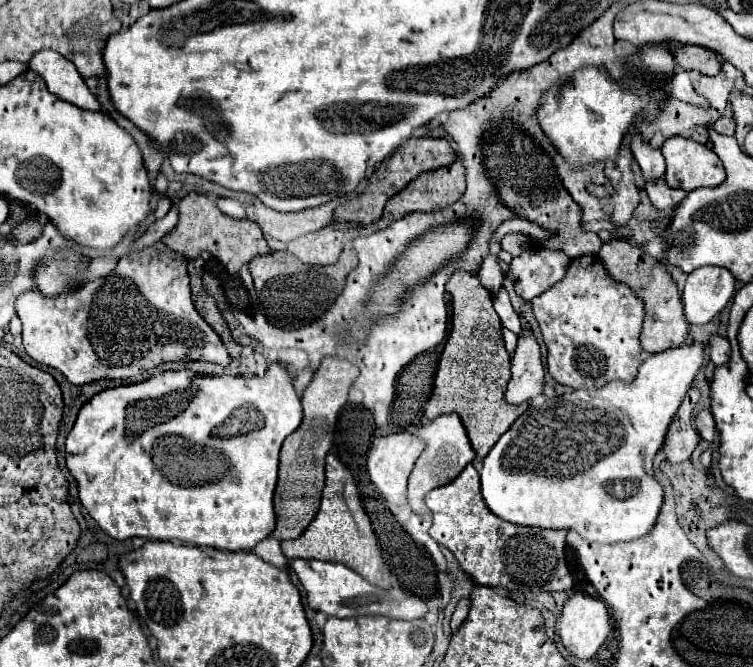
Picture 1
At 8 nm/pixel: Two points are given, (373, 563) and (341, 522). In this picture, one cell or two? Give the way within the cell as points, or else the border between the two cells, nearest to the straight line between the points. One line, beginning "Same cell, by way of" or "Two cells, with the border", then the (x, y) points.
Same cell, by way of (359, 544)

